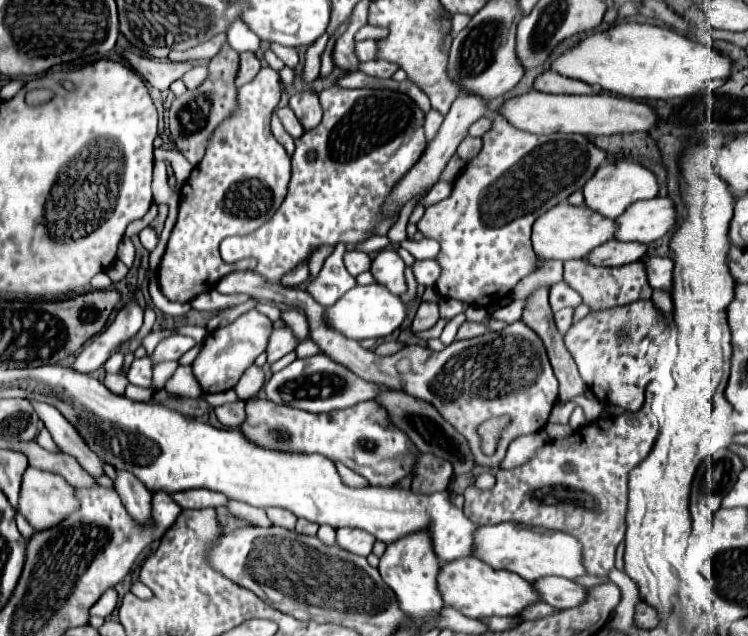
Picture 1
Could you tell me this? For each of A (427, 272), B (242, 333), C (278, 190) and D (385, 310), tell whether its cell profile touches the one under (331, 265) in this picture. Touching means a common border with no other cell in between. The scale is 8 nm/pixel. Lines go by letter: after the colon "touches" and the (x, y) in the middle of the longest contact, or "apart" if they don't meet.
A: apart
B: apart
C: apart
D: touches (342, 296)

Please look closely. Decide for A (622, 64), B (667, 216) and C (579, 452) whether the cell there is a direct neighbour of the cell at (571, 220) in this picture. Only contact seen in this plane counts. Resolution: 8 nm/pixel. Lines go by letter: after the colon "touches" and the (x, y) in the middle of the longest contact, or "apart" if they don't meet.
A: apart
B: touches (617, 228)
C: apart

